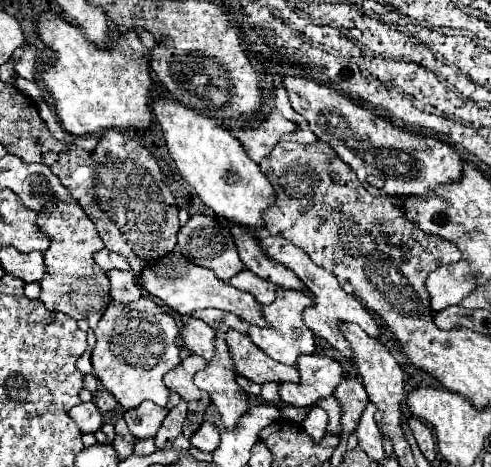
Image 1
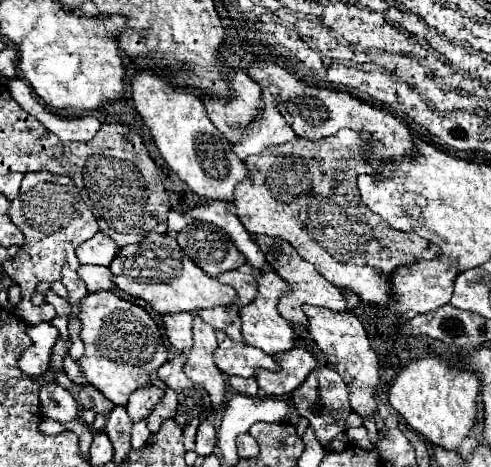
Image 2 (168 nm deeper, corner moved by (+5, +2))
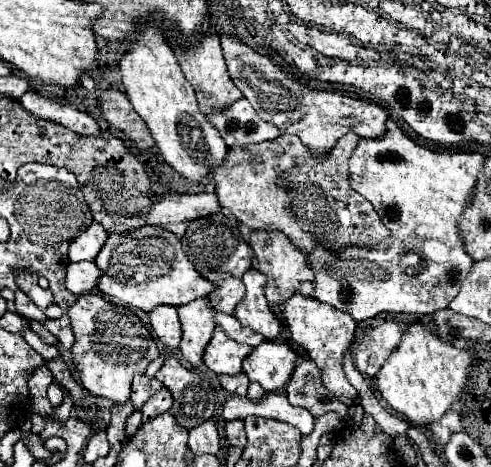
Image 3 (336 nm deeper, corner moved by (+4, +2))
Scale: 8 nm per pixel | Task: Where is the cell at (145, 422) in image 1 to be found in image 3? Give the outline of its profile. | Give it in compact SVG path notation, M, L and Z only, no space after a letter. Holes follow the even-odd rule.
M137 374L133 376L133 390L131 390L131 402L135 404L135 408L139 410L157 390L161 390L163 384L155 378L149 378L145 374Z

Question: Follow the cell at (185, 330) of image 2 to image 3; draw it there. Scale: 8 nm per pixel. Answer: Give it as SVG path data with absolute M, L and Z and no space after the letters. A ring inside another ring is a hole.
M157 306L149 312L149 322L151 328L155 330L157 338L169 346L169 348L177 348L181 342L181 324L179 324L179 316L177 316L177 308L175 306Z

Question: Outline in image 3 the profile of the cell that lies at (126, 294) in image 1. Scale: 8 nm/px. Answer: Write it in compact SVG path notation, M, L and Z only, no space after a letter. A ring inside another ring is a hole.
M93 262L69 264L67 276L65 276L65 286L67 286L69 292L81 296L81 294L95 290L99 278L101 278L101 270Z

